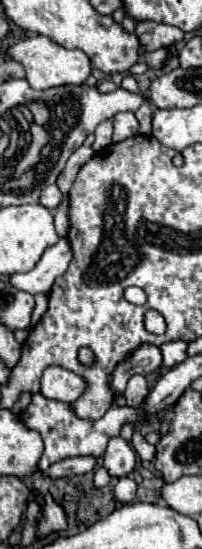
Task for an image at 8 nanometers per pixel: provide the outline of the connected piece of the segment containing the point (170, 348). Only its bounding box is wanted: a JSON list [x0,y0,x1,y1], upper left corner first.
[160,342,186,368]

